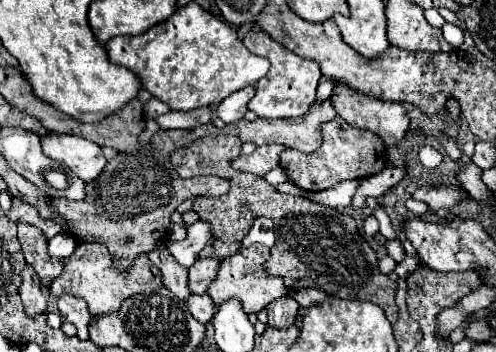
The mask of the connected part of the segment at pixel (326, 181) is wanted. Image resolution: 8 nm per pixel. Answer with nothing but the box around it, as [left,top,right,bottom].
[279,116,385,192]

